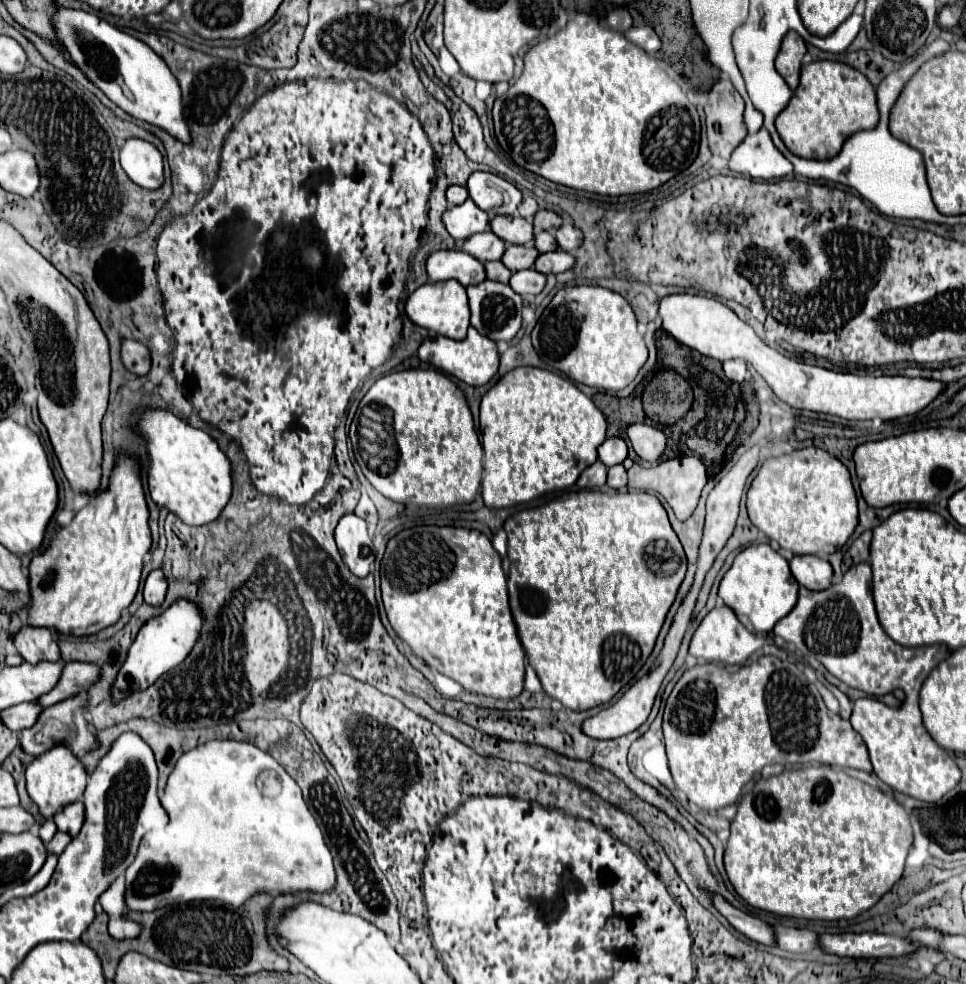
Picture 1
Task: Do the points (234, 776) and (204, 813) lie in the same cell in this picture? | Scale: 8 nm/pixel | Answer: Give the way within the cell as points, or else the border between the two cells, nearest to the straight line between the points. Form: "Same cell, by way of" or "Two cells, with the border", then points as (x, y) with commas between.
Same cell, by way of (205, 792)

